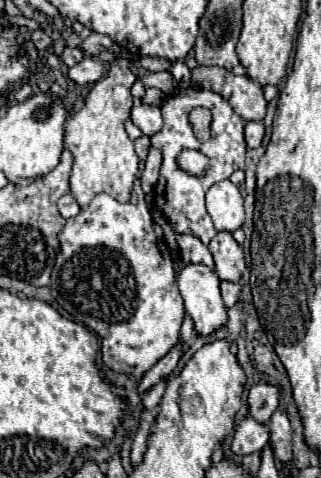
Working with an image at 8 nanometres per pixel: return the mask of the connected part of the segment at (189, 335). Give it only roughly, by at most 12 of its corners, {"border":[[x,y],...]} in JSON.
{"border":[[187,313],[181,326],[184,342],[183,353],[189,349],[190,342],[196,340],[191,317]]}

